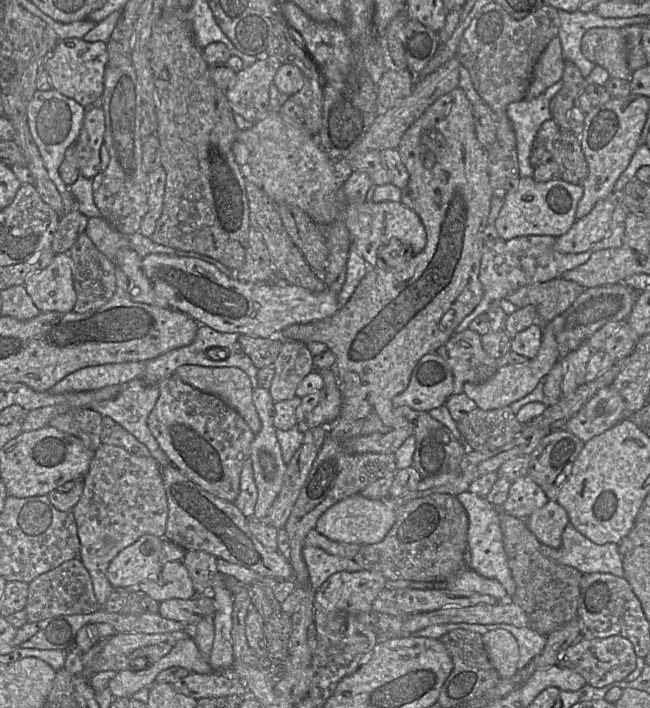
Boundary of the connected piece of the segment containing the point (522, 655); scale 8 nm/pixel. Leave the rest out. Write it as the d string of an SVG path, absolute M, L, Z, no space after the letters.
M500 623L495 624L495 627L505 629L515 636L519 646L518 670L524 668L537 657L544 649L547 642L546 635L538 633L530 626L516 627L511 624Z

